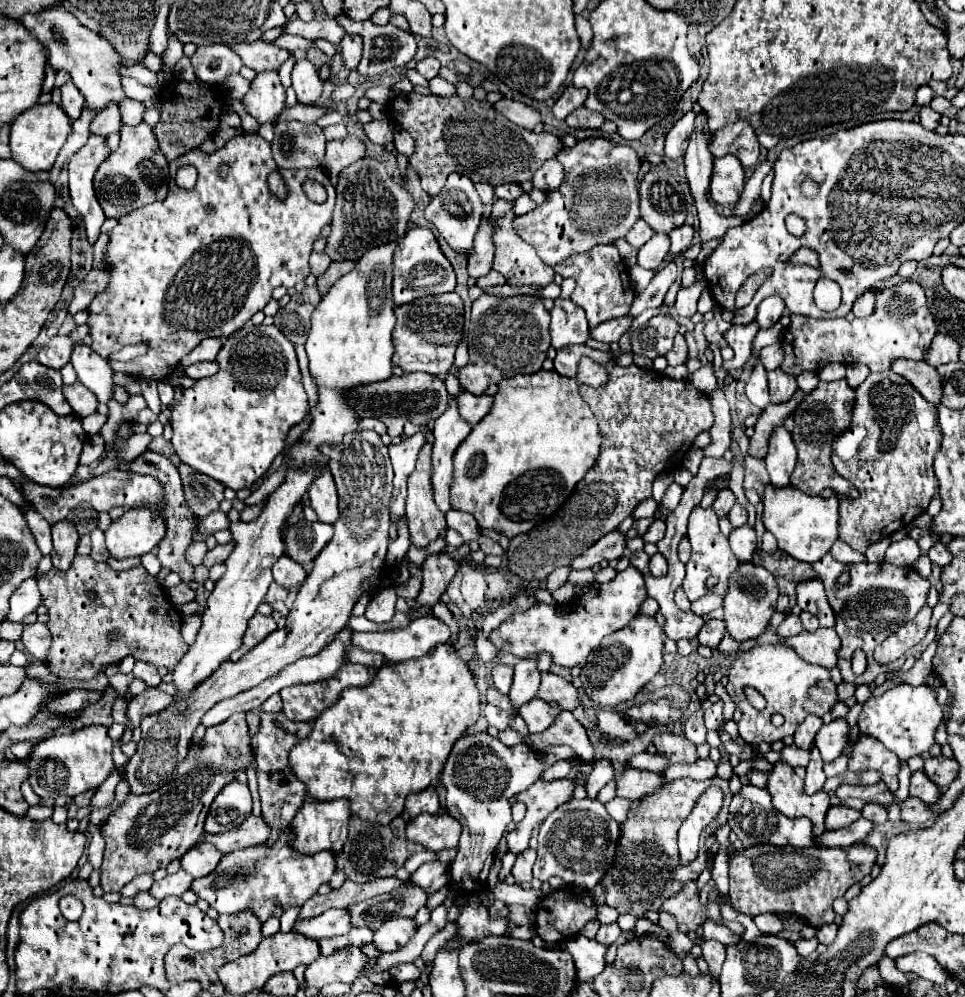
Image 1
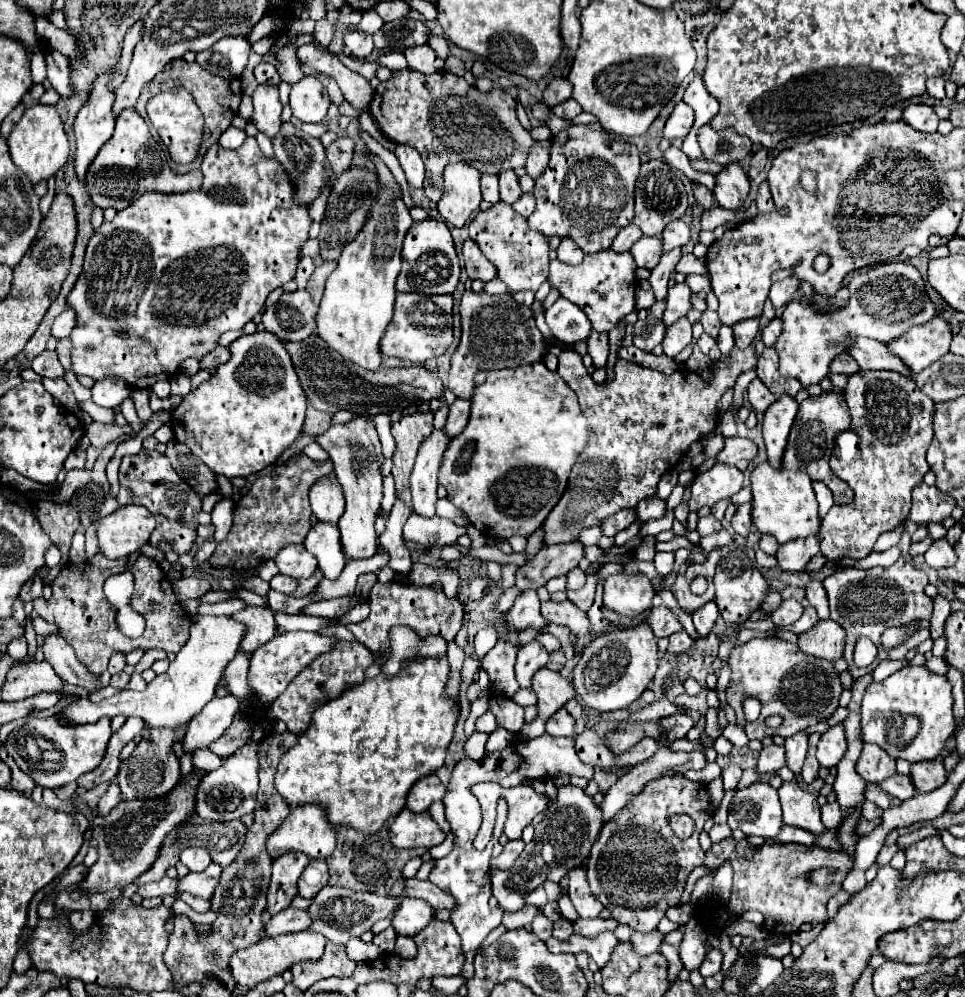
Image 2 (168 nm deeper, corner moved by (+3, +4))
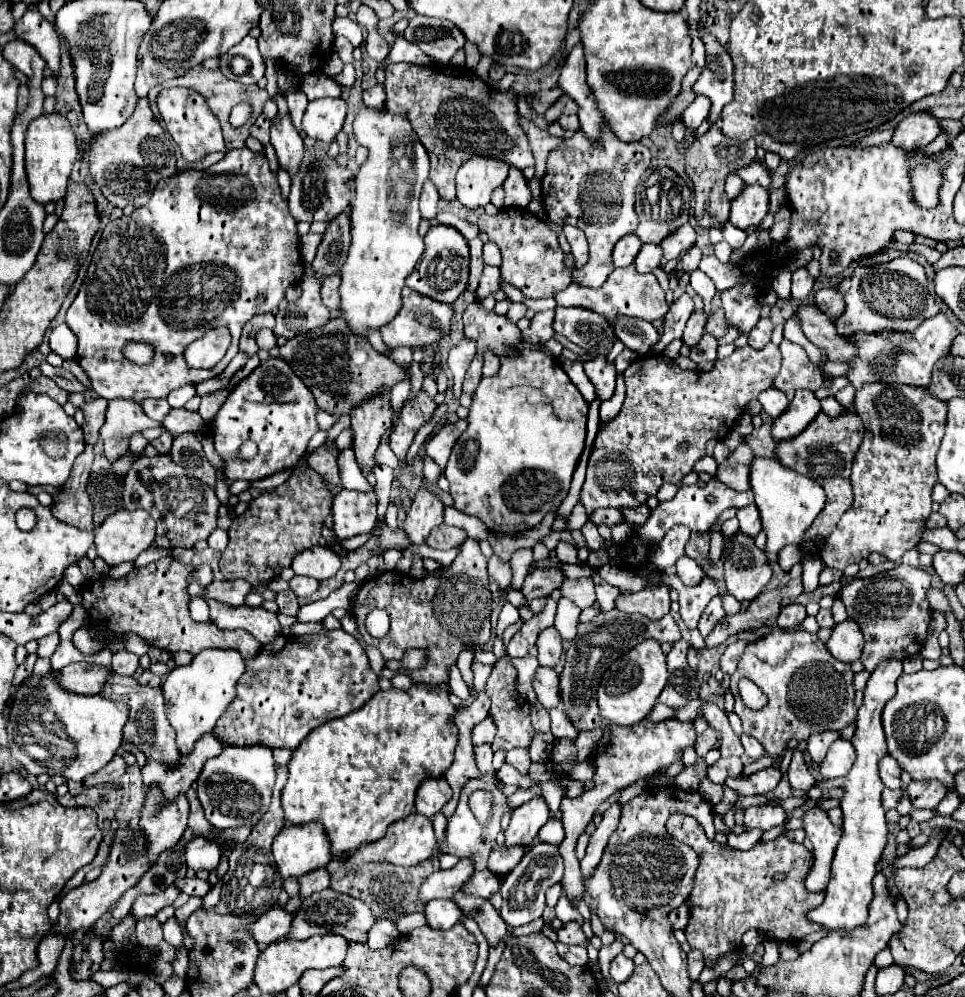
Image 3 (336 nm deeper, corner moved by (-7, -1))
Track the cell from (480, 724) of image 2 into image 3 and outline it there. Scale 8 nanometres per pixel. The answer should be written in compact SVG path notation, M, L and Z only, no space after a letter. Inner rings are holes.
M486 716L480 724L474 726L474 730L472 730L472 744L486 744L486 742L492 742L494 736L496 736L494 720L490 720L490 716Z

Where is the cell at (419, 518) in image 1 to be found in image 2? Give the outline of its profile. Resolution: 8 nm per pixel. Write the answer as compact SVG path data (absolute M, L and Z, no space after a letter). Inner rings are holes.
M426 411L426 413L400 415L400 419L392 423L392 437L396 441L396 451L392 455L392 463L394 463L392 475L396 479L398 497L402 497L408 507L412 505L412 501L408 499L408 475L412 471L412 463L416 459L416 451L420 443L434 429L432 419L434 413Z

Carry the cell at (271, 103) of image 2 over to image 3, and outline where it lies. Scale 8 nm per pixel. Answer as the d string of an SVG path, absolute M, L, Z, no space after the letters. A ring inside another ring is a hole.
M276 114L272 118L272 124L270 124L270 144L276 150L280 166L284 170L288 170L290 176L294 176L296 170L298 170L298 164L302 160L304 142L302 142L298 130L294 128L290 114L286 114L286 116Z

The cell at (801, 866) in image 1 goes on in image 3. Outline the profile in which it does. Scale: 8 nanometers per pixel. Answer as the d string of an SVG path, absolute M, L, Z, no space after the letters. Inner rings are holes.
M686 814L670 816L666 830L672 838L688 844L700 856L694 890L688 898L692 914L686 936L688 944L704 954L706 966L712 966L718 956L738 950L748 928L758 928L766 938L782 942L800 942L802 936L820 930L818 924L808 918L808 912L822 904L824 892L808 892L804 888L806 872L810 872L810 864L814 864L812 852L806 850L804 844L780 836L774 842L758 842L746 852L734 850L726 844L710 842L703 827ZM776 874L784 874L784 880L776 882Z

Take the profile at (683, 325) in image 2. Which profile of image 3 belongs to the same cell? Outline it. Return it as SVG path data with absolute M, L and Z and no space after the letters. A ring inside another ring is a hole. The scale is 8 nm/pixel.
M694 312L694 314L690 316L686 328L684 328L682 342L684 342L686 346L690 346L690 348L692 348L694 344L698 344L698 340L700 340L702 334L704 334L704 324L706 324L704 312Z

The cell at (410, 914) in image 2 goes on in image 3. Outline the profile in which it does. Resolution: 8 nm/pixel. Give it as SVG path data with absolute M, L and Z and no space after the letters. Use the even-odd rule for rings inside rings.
M430 900L426 904L424 914L426 914L428 926L434 928L434 930L448 930L448 928L452 928L462 916L462 912L454 904L454 900Z

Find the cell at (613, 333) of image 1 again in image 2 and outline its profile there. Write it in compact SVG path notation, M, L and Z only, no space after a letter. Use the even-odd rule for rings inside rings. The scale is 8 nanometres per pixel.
M592 333L588 337L588 355L592 357L592 363L594 363L594 369L602 369L606 365L606 357L608 357L608 333Z

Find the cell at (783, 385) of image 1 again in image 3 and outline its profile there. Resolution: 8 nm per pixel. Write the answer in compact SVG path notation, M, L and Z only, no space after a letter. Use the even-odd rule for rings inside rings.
M782 340L782 370L774 378L774 388L782 390L788 400L794 398L794 392L804 388L816 392L822 386L822 372L808 360L806 352L788 340Z

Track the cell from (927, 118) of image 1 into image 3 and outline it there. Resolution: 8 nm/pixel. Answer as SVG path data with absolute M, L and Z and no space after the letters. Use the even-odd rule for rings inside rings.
M912 112L894 130L892 144L906 150L924 148L940 134L940 120L928 112Z

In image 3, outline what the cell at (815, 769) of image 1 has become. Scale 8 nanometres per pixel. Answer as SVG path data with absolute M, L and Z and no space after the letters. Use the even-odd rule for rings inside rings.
M820 732L820 734L814 734L810 736L808 740L808 754L812 758L814 764L822 764L826 752L828 752L828 746L832 742L836 742L840 738L840 732Z

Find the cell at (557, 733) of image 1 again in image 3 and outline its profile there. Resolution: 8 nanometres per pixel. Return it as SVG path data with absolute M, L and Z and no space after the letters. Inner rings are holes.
M562 708L550 710L550 720L552 720L552 734L554 738L576 738L578 730L572 726L570 718Z

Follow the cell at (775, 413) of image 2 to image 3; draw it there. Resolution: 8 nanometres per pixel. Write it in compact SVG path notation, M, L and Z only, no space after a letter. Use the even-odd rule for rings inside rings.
M798 390L786 412L774 420L772 440L782 442L798 436L818 416L820 410L820 400L812 392Z

